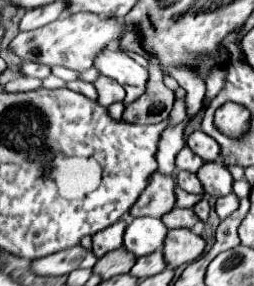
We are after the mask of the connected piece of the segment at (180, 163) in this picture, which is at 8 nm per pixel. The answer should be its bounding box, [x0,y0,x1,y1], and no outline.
[176,145,204,173]

